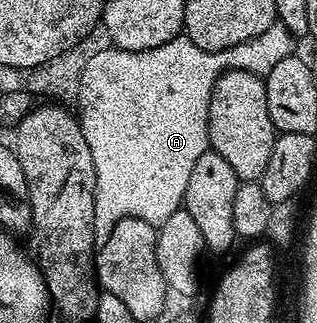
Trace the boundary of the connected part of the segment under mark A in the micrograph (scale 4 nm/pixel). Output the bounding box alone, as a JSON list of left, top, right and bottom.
[75,22,297,244]

